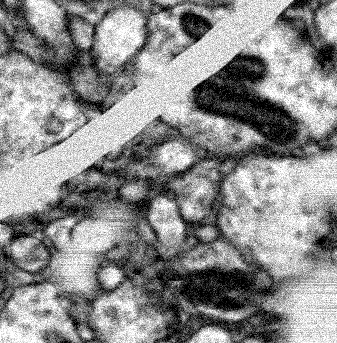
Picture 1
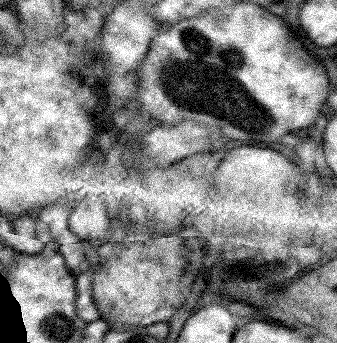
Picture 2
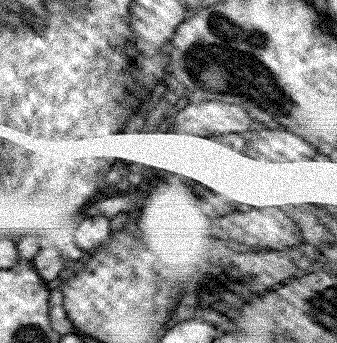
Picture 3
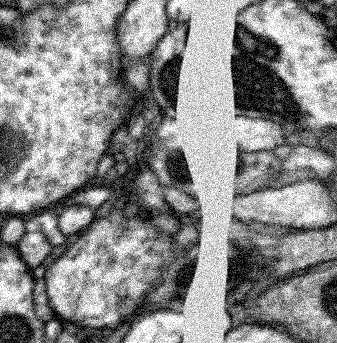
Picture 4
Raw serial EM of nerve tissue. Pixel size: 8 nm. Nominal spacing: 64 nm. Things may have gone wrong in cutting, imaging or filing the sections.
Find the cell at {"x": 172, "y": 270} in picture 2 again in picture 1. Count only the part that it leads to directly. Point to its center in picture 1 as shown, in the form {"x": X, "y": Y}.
{"x": 131, "y": 321}

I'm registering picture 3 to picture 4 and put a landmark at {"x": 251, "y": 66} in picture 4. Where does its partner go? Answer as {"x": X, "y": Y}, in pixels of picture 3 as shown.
{"x": 232, "y": 54}

